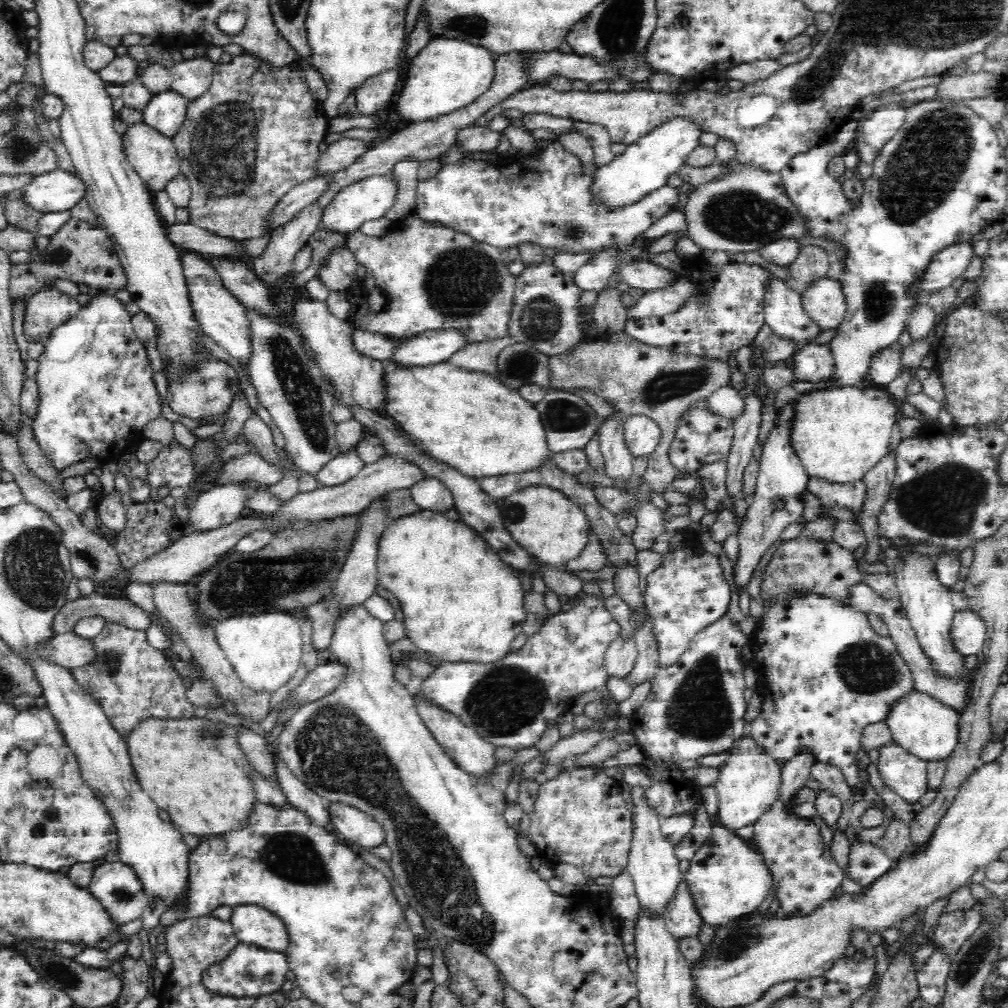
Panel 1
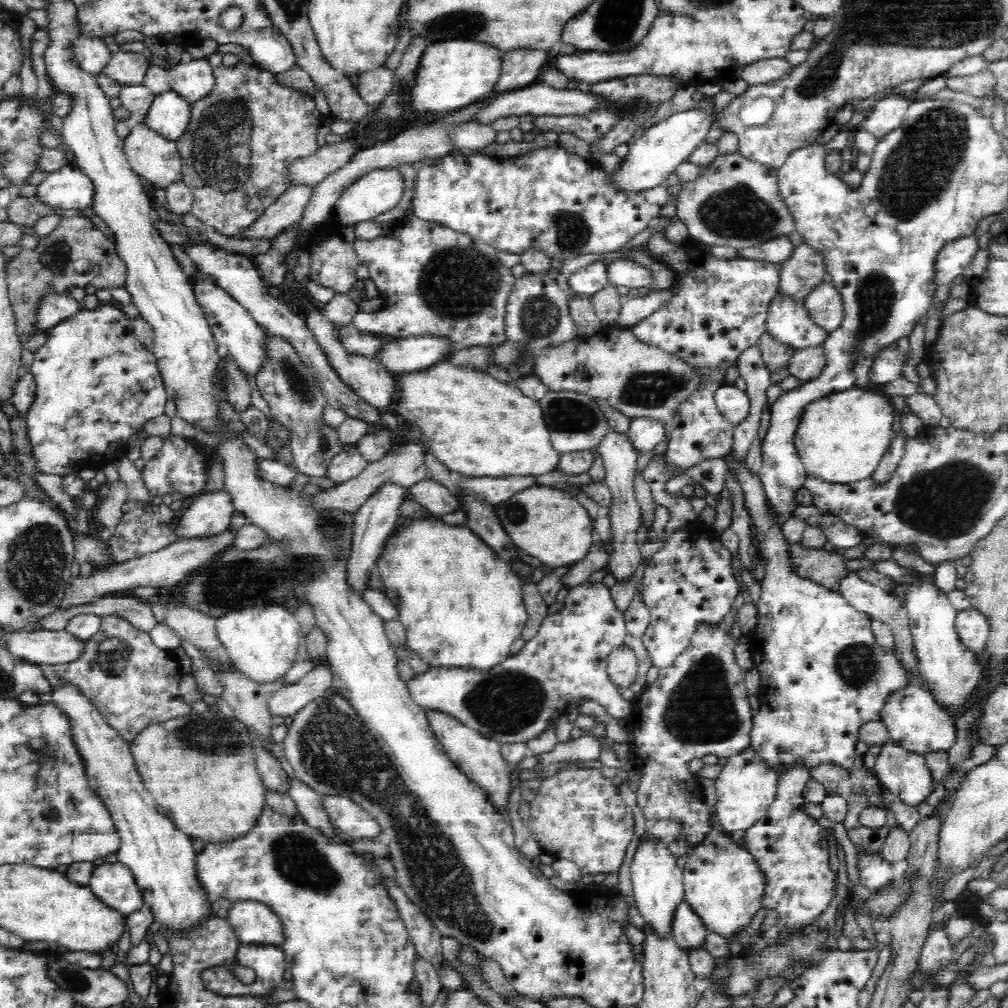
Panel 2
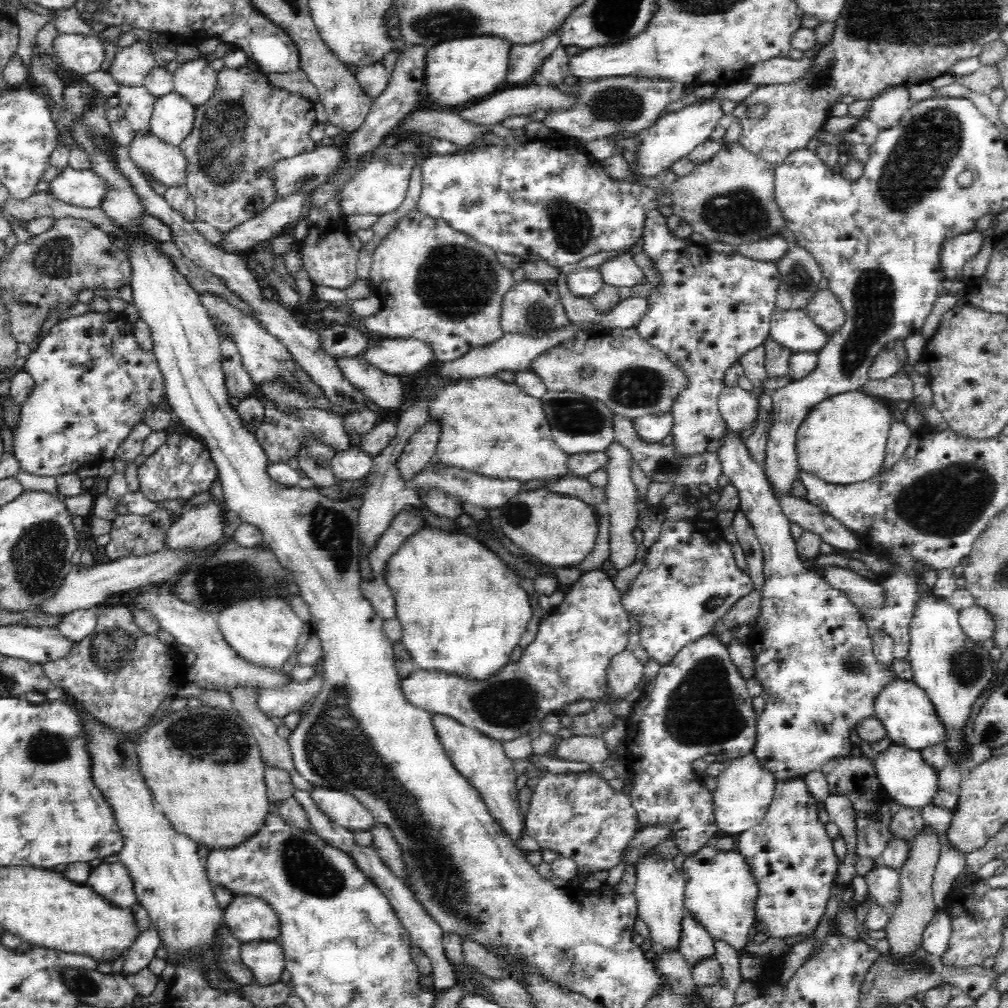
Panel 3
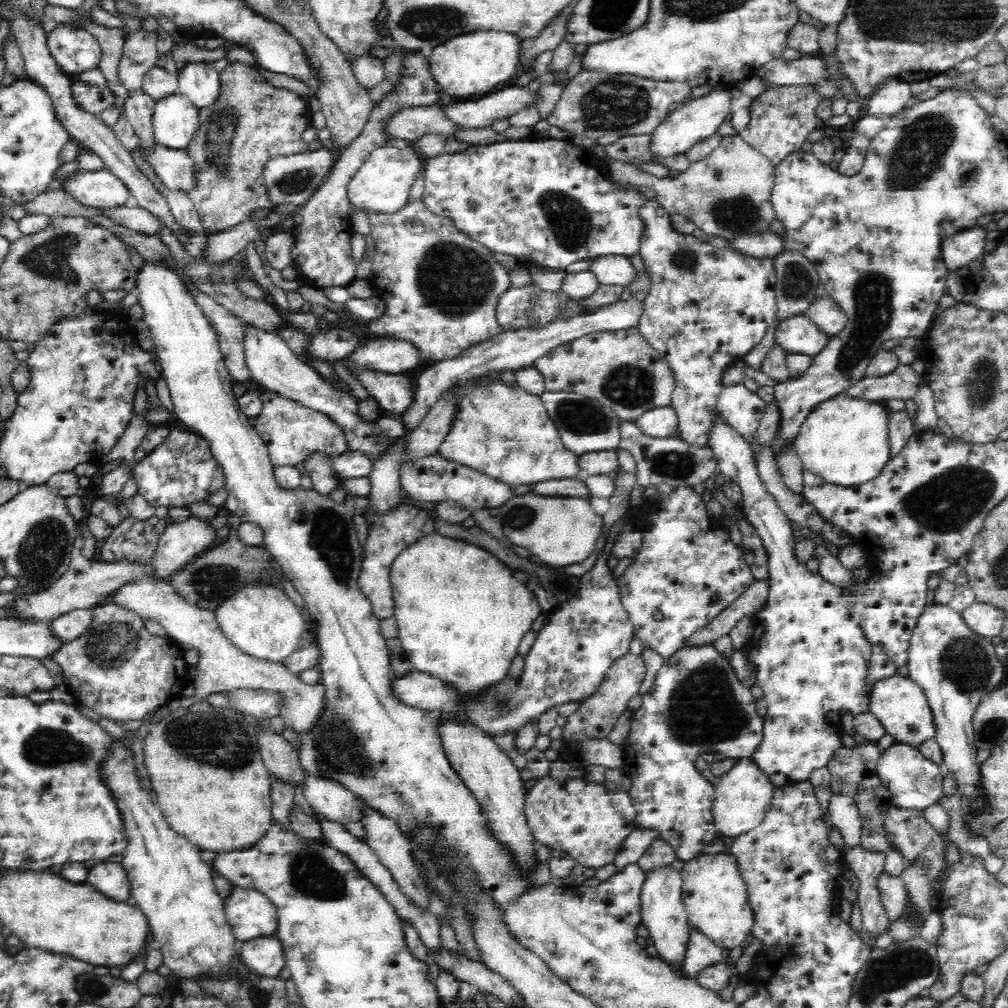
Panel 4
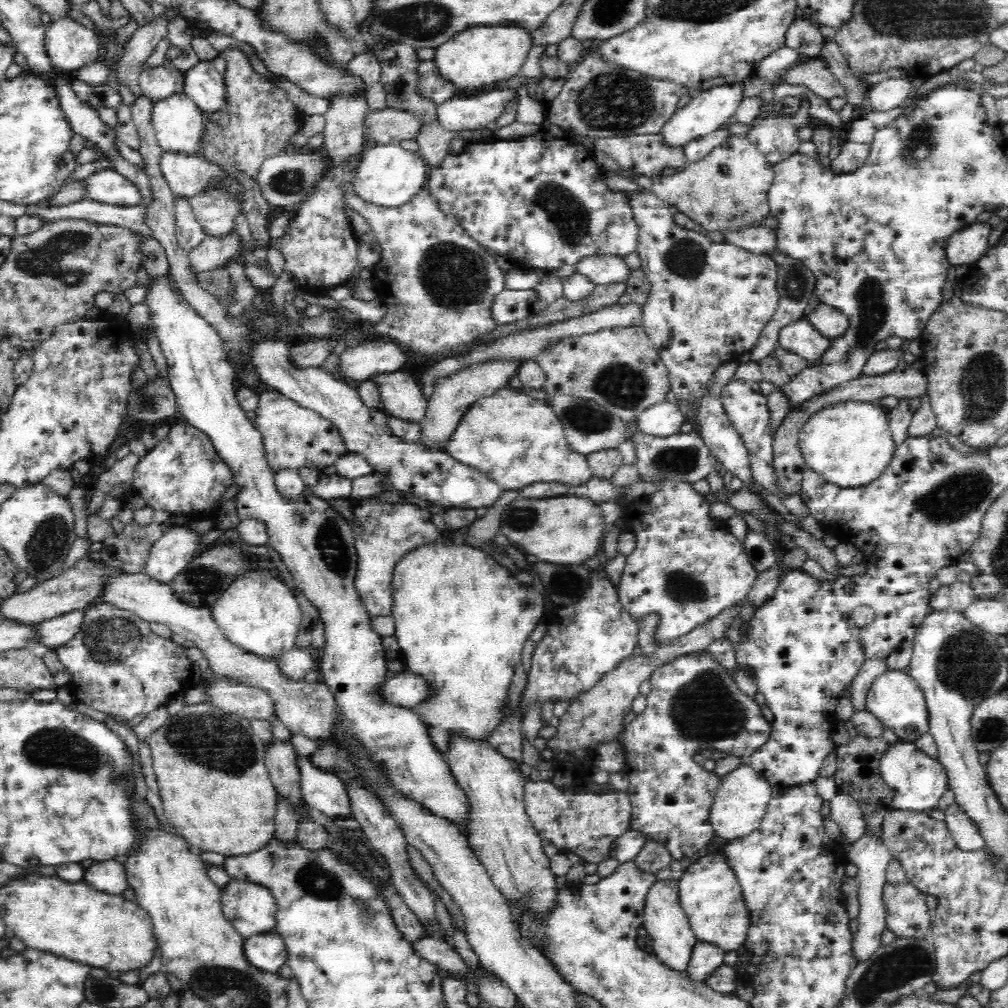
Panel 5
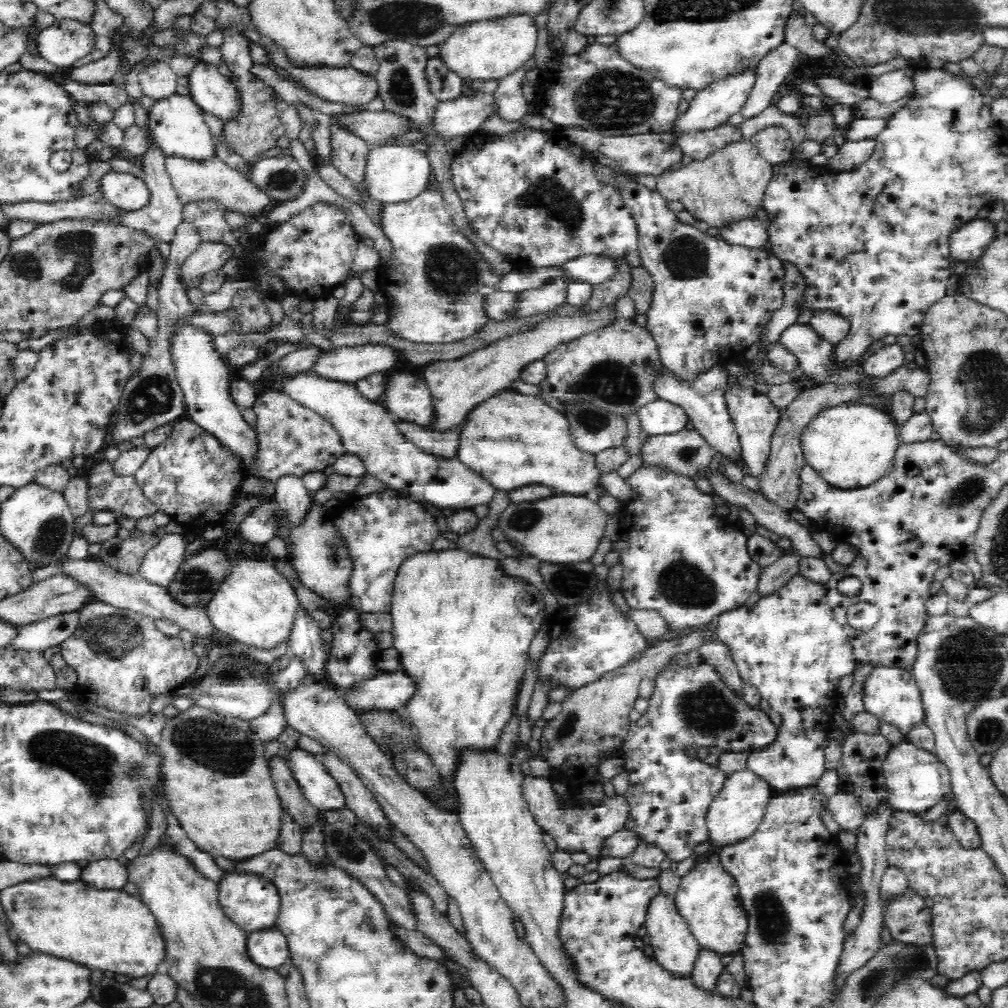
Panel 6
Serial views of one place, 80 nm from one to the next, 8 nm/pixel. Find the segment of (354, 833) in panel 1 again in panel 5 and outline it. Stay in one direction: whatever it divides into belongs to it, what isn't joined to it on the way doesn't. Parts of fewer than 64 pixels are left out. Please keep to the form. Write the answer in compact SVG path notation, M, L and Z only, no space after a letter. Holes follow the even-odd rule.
M296 756L296 767L303 799L310 808L316 808L331 819L350 814L346 789L335 774L315 766L306 756Z

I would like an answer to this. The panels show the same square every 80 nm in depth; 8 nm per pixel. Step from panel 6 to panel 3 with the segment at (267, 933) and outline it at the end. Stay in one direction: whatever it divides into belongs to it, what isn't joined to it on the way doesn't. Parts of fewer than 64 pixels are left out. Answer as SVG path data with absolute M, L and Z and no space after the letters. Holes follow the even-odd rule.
M250 941L241 943L240 956L244 966L252 970L260 985L275 983L285 969L285 956L278 941Z

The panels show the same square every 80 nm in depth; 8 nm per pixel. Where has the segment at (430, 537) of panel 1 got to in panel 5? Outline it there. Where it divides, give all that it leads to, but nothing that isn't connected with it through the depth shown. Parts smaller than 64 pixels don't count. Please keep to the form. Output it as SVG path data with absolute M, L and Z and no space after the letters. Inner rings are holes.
M461 541L453 543L434 542L422 548L412 550L400 560L396 562L392 578L392 598L393 607L391 616L395 620L395 634L397 638L399 654L404 662L406 670L416 677L420 677L426 683L428 689L428 698L416 703L412 711L417 714L417 720L424 725L425 733L428 735L431 745L442 755L442 759L448 762L450 742L452 738L465 738L465 740L473 740L474 742L482 742L490 738L492 730L500 726L500 722L504 720L504 708L507 707L508 690L512 684L512 677L516 672L516 666L520 664L524 646L531 638L533 630L539 624L539 620L545 614L545 605L540 593L532 587L532 585L524 586L520 580L510 576L509 569L503 567L496 562L489 553L486 553L477 548L464 545Z

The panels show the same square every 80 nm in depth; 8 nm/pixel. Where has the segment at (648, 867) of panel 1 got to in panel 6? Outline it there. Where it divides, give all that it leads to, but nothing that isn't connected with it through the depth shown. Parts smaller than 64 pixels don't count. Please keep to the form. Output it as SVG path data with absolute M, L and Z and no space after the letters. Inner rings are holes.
M658 894L651 901L651 906L648 907L644 925L646 926L647 934L651 938L653 960L674 979L692 979L692 970L694 970L701 948L684 919L676 912L674 897Z

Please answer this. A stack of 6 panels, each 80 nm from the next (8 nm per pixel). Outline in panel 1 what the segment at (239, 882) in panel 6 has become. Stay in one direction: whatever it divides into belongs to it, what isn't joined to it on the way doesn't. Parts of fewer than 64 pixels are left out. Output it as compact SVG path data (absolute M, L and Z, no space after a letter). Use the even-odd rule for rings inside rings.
M254 903L238 905L233 908L229 921L239 942L285 952L289 933L272 911Z

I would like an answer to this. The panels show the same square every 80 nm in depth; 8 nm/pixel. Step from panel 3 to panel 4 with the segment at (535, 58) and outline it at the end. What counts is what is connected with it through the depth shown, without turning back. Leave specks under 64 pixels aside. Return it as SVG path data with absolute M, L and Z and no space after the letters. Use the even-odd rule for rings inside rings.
M574 3L565 6L554 18L551 18L535 37L523 39L523 53L519 68L527 71L526 64L528 64L528 60L536 58L546 50L553 51L565 39L566 28L568 20L572 16Z

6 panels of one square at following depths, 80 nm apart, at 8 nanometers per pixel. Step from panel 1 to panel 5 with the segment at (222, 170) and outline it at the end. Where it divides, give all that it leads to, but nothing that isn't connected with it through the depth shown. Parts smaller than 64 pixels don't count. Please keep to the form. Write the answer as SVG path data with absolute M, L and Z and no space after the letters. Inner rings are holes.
M228 46L218 52L218 56L227 62L223 76L228 102L222 106L222 110L204 114L204 147L203 152L196 156L220 164L235 177L241 172L256 180L256 174L260 172L260 166L266 158L284 153L289 146L295 147L290 144L290 139L298 133L303 115L288 99L284 89L278 88L267 77L252 69L248 56L242 50ZM206 190L200 195L190 199L189 204L205 236L230 236L235 218L242 213L240 205L223 190Z

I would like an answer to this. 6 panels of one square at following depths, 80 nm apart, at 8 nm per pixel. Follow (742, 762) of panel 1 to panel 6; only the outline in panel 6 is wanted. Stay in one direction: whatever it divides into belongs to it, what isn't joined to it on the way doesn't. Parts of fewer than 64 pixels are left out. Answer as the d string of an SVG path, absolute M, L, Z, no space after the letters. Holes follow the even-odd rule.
M748 769L727 775L724 786L710 803L705 818L708 831L706 844L710 844L717 851L752 836L764 816L772 794L768 782Z

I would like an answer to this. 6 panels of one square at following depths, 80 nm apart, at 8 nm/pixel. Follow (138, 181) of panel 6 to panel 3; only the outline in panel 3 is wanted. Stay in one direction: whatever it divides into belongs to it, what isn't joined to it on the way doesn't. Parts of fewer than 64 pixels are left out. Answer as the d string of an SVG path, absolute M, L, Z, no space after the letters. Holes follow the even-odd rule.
M70 166L52 180L50 193L55 198L82 208L101 209L111 184L93 170L74 170Z

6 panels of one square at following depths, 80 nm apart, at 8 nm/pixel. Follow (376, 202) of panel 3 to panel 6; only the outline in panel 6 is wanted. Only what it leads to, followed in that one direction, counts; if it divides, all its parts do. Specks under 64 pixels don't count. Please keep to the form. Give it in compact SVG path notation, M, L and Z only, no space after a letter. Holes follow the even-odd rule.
M410 146L372 148L366 166L368 193L383 204L409 202L430 186L432 170L432 162L426 151Z

